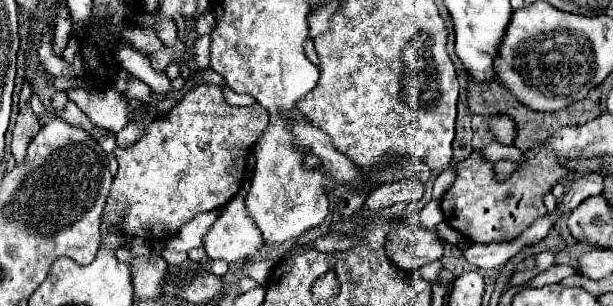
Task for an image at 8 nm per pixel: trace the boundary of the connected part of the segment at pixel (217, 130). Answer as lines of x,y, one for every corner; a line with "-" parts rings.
200,85
194,87
186,97
166,115
148,123
146,135
130,149
116,147
118,173
112,183
112,191
102,215
106,225
118,225
116,213
126,211
126,227
144,235
148,241
174,237
180,227
192,221
198,213
208,213
226,205
240,189
246,169
246,157
254,143
268,127
270,115
262,105
230,107
222,97
222,87

